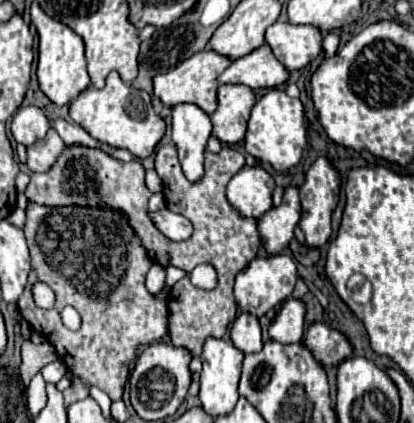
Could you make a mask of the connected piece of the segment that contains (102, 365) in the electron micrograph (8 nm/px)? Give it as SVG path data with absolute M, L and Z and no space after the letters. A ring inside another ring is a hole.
M28 202L24 234L30 248L32 270L28 274L28 284L16 304L24 320L56 348L58 358L80 378L78 384L70 386L70 390L64 390L66 406L86 398L90 384L104 390L112 400L122 398L126 376L128 376L128 364L132 362L136 348L162 340L168 334L166 300L154 298L144 286L144 278L152 266L152 260L148 260L148 254L144 252L144 248L140 248L140 240L136 240L136 234L132 232L132 228L128 228L128 222L118 212L92 210L92 208L68 208L68 206L48 208L48 206ZM36 282L46 282L54 290L56 306L52 310L40 310L32 306L32 286ZM66 304L72 304L82 316L82 328L78 332L68 330L60 322L58 312Z

